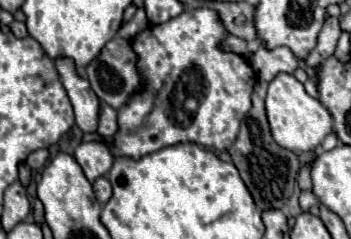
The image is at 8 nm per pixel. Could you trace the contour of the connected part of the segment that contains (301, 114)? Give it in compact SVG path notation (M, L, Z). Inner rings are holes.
M280 73L276 79L270 81L268 95L266 95L266 115L270 123L272 137L280 147L296 153L312 151L318 147L326 135L332 133L332 115L330 111L314 97L310 97L300 81L294 75Z

